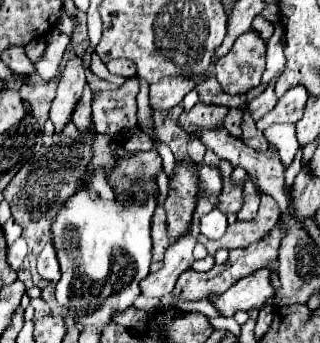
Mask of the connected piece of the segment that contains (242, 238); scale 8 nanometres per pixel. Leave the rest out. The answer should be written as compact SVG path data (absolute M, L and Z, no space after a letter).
M267 194L261 195L261 202L256 217L250 221L236 221L228 225L226 233L218 241L210 241L204 235L200 235L200 243L208 249L208 255L216 255L218 249L236 249L236 247L248 247L250 243L262 241L270 235L270 231L276 227L280 219L280 209L276 201Z

